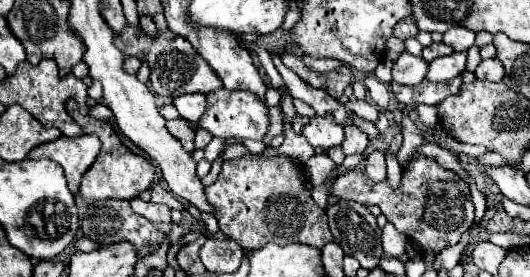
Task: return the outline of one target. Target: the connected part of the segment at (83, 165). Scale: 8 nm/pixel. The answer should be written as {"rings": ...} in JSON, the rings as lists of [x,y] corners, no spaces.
{"rings":[[[63,135],[57,141],[35,147],[27,157],[31,157],[31,159],[47,157],[47,159],[53,159],[55,163],[59,163],[65,171],[69,189],[75,195],[79,191],[81,177],[93,165],[99,151],[101,151],[101,141],[97,139],[97,135],[81,135],[81,137]]]}

